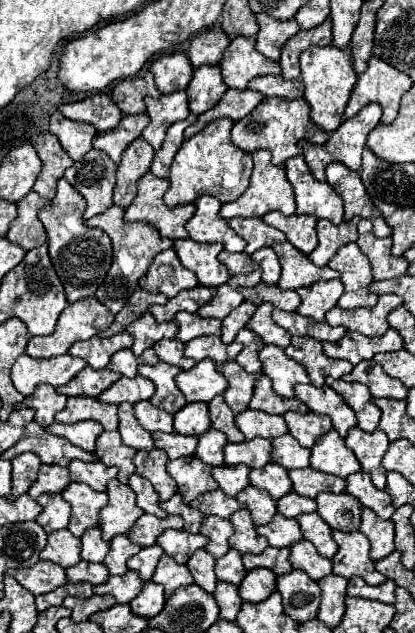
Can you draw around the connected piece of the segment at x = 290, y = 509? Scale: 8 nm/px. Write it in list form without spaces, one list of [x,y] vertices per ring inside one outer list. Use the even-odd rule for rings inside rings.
[[[288,493],[282,499],[276,501],[278,505],[278,513],[286,515],[286,517],[298,517],[300,513],[312,513],[316,511],[316,501],[310,497],[302,497],[296,493]]]

